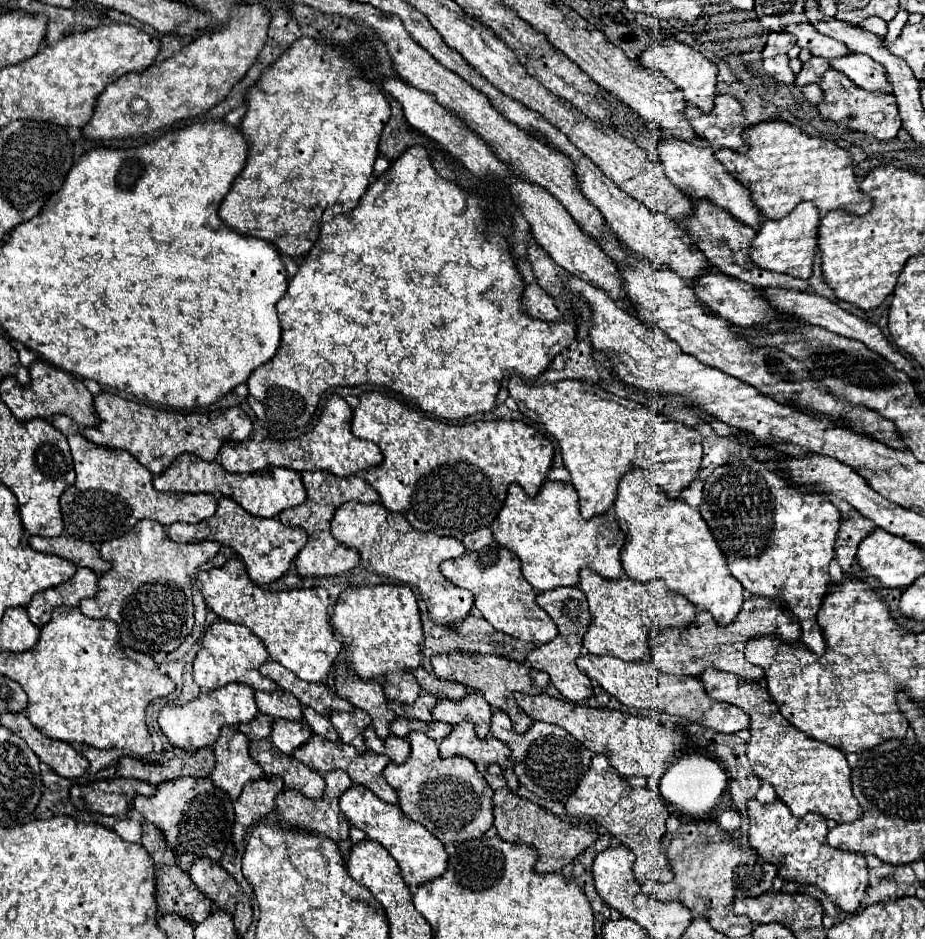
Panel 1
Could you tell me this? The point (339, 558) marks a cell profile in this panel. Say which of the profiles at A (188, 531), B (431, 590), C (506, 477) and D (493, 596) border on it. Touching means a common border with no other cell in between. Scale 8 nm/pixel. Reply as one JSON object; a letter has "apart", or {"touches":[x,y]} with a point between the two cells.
{"A":{"touches":[294,528]},"B":{"touches":[333,517]},"C":{"touches":[372,487]},"D":"apart"}

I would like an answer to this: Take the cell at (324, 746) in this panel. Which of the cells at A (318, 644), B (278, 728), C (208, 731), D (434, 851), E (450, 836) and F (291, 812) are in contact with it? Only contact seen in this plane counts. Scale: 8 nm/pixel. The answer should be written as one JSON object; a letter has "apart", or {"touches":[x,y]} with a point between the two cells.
{"A":"apart","B":{"touches":[302,744]},"C":"apart","D":{"touches":[375,794]},"E":{"touches":[390,784]},"F":{"touches":[341,770]}}

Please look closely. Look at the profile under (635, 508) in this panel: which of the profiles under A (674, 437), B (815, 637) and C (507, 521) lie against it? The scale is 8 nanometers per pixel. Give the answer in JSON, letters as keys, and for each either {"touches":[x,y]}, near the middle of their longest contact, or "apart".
{"A":{"touches":[650,479]},"B":{"touches":[722,553]},"C":{"touches":[620,552]}}

